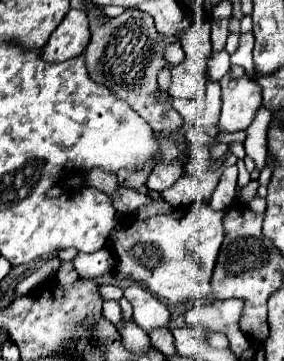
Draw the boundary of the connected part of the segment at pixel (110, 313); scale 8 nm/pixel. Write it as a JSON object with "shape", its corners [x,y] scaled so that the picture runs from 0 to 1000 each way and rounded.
{"shape":[[[366,831],[366,842],[359,842],[359,870],[366,870],[373,886],[387,886],[387,892],[401,892],[401,898],[423,898],[430,864],[423,864],[415,831]]]}

